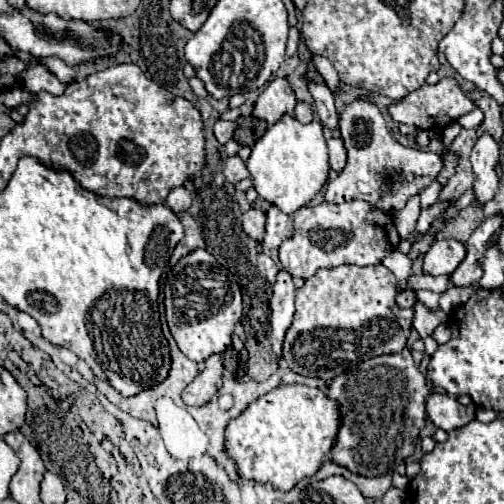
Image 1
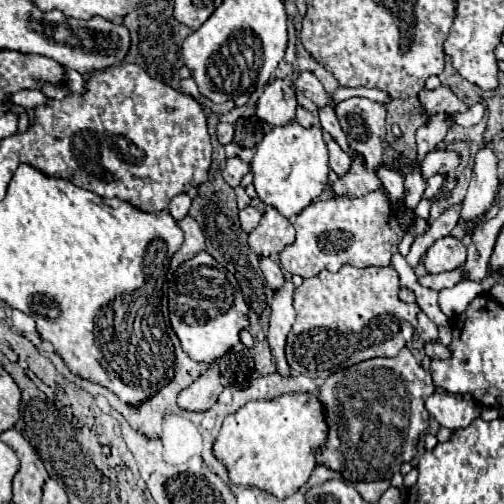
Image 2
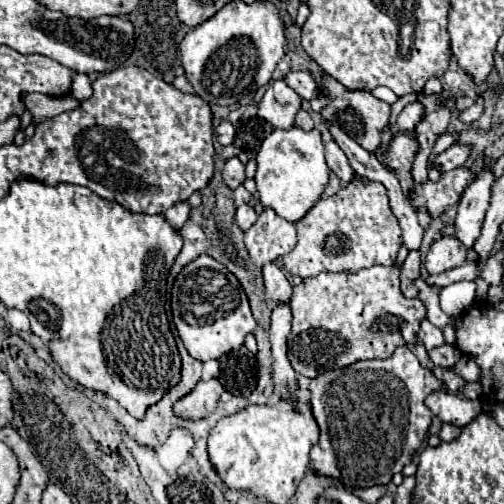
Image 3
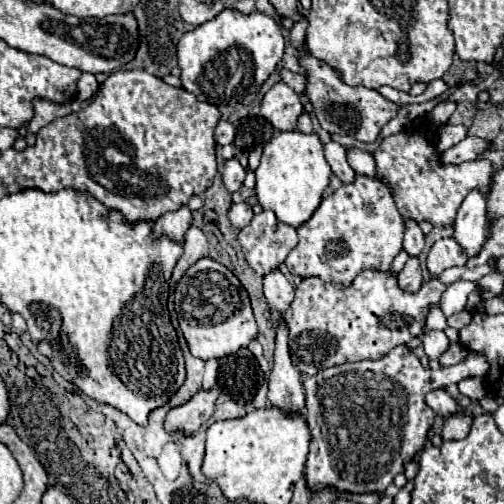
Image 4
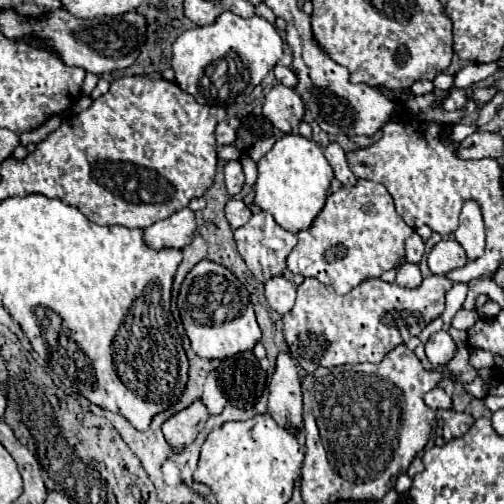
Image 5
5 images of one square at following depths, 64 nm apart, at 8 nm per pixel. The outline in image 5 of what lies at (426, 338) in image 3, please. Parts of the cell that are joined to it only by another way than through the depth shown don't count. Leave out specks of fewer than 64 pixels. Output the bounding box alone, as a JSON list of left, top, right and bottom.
[426,330,456,366]

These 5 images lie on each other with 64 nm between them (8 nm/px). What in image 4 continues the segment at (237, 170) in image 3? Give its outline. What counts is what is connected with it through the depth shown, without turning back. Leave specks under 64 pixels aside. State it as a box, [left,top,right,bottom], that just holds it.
[222,158,246,192]

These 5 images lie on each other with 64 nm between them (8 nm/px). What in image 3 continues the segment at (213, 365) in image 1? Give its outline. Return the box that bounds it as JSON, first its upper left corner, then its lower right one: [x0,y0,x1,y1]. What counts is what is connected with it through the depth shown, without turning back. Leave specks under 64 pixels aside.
[174,378,224,420]

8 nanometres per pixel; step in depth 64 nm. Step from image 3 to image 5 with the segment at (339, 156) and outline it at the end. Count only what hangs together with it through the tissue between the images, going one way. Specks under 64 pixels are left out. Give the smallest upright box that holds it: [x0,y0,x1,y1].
[324,144,356,186]

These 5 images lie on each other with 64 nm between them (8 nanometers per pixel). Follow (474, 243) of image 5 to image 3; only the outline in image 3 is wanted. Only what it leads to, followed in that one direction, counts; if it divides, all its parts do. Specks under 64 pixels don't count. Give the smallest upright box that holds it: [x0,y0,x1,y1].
[454,170,494,250]

